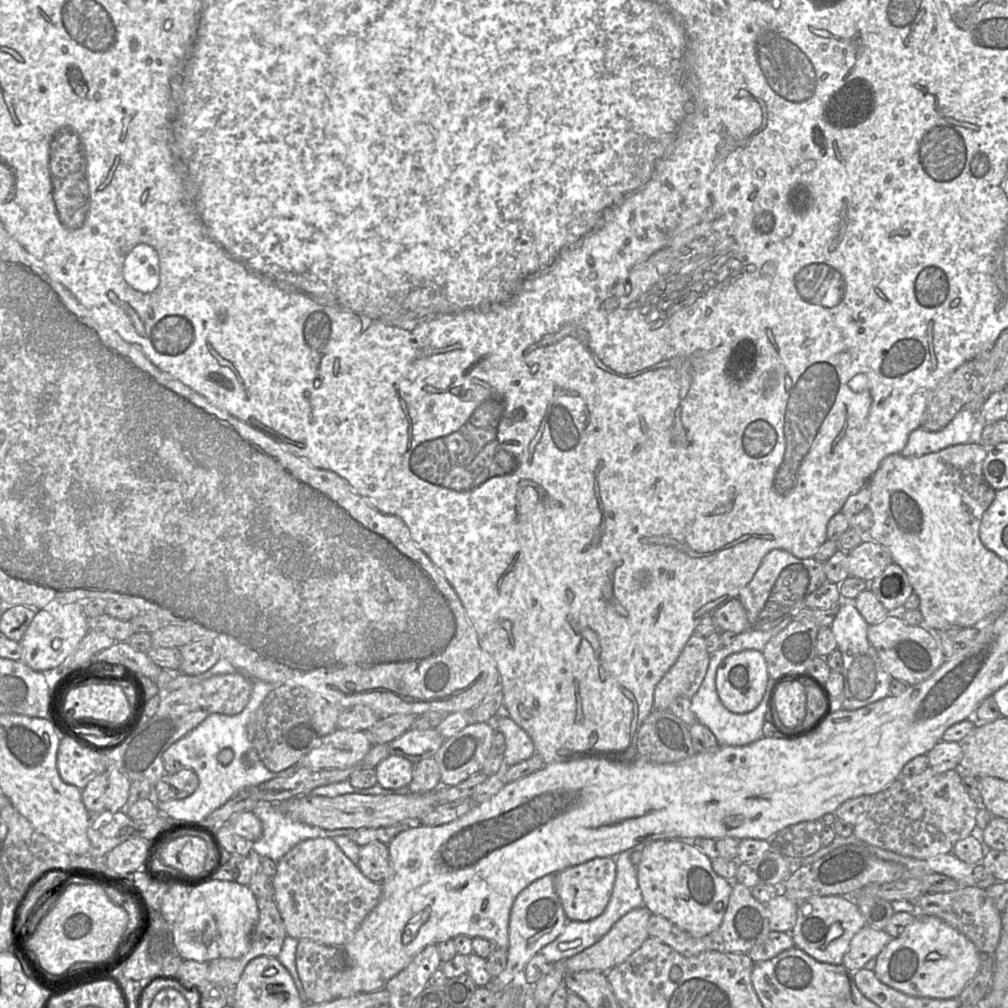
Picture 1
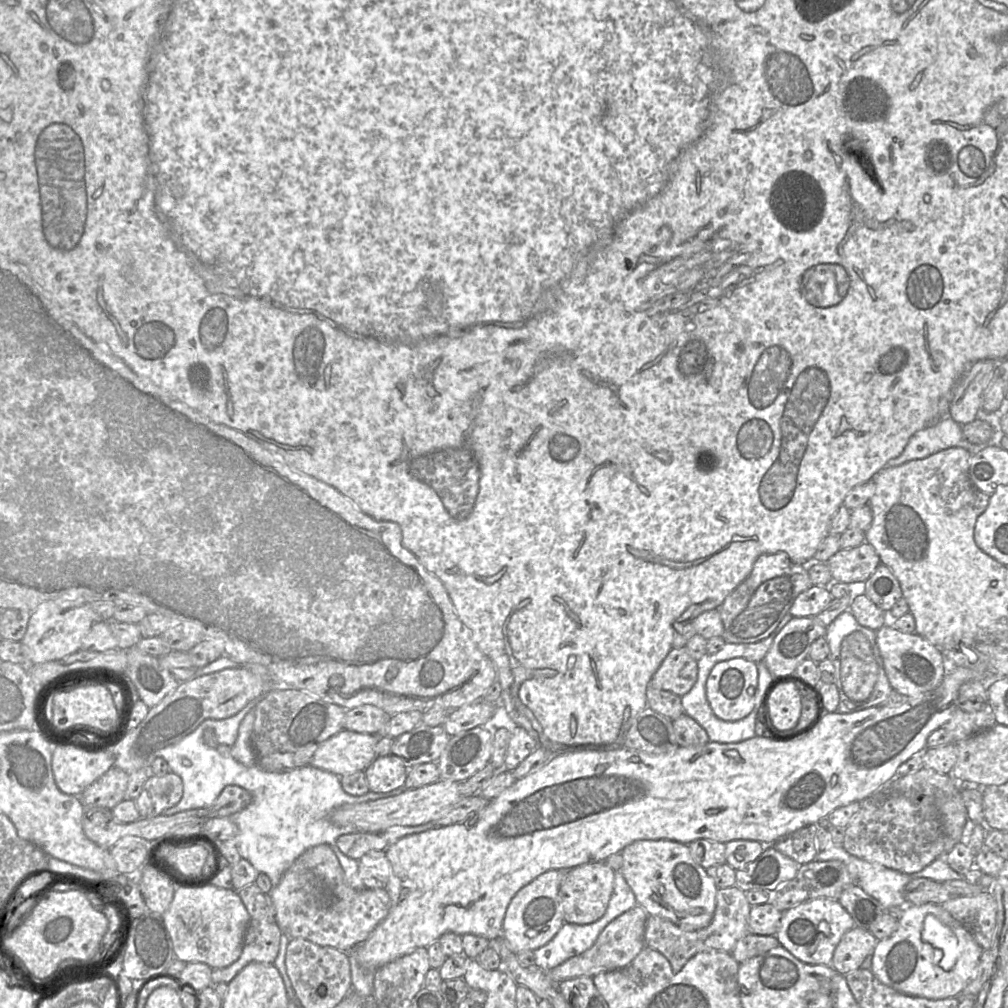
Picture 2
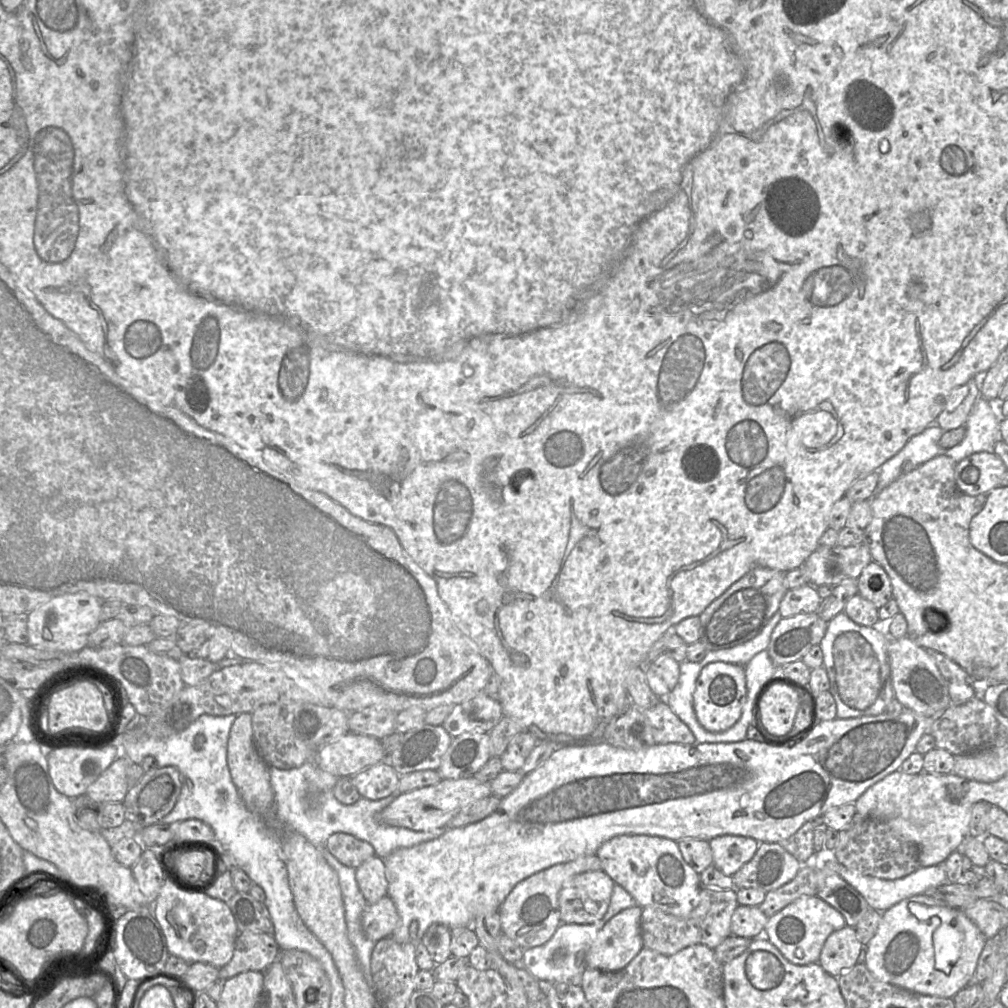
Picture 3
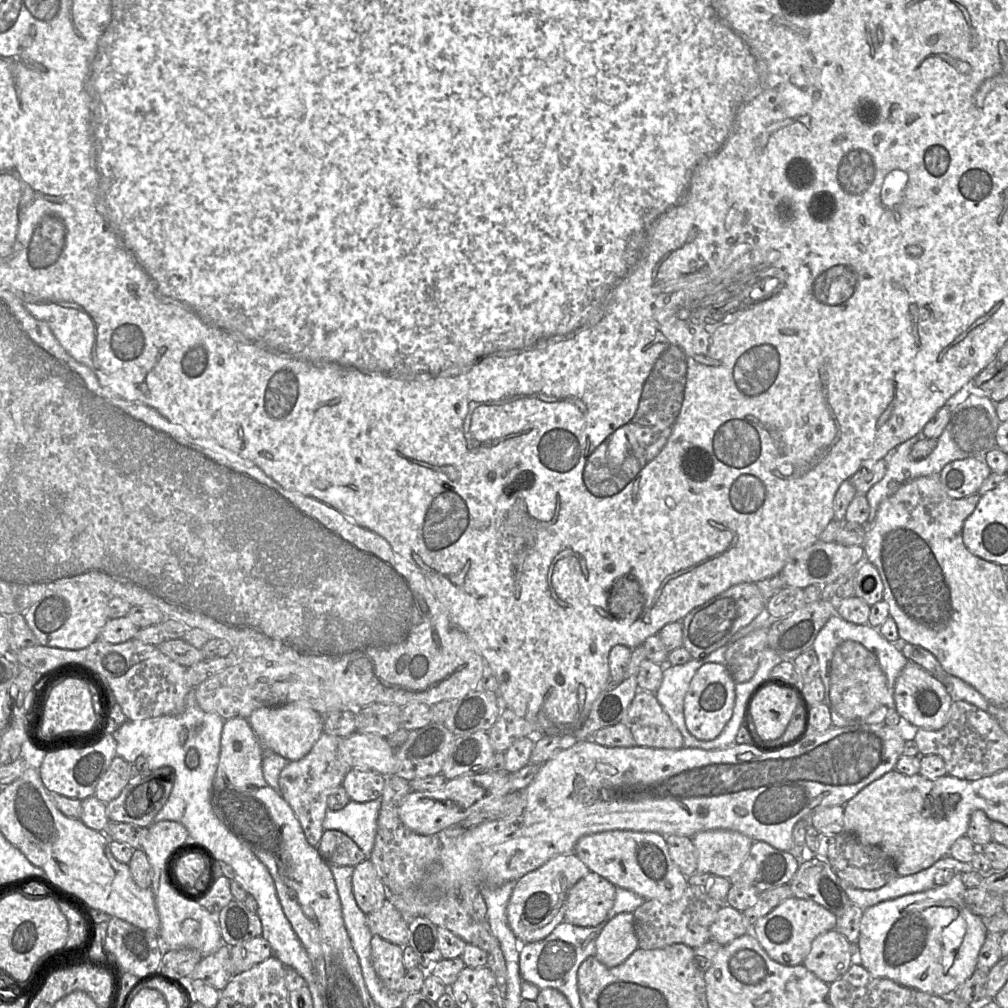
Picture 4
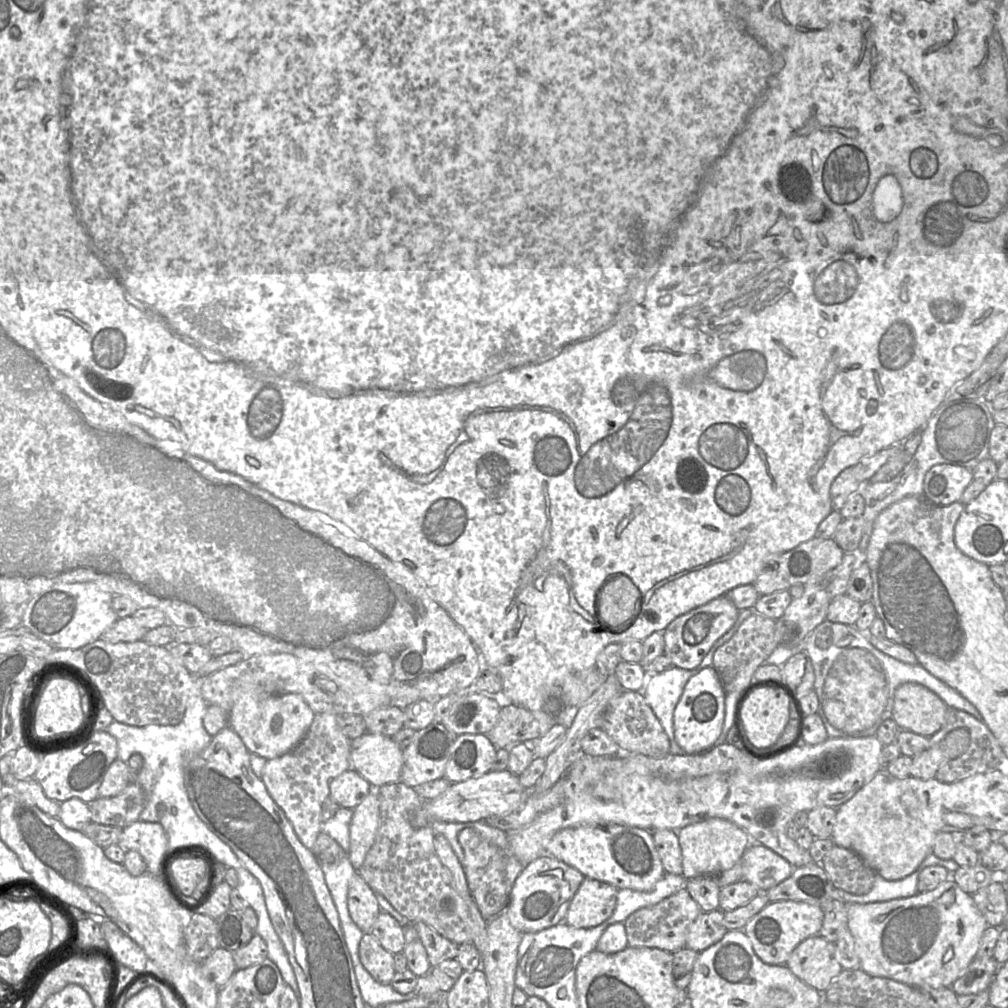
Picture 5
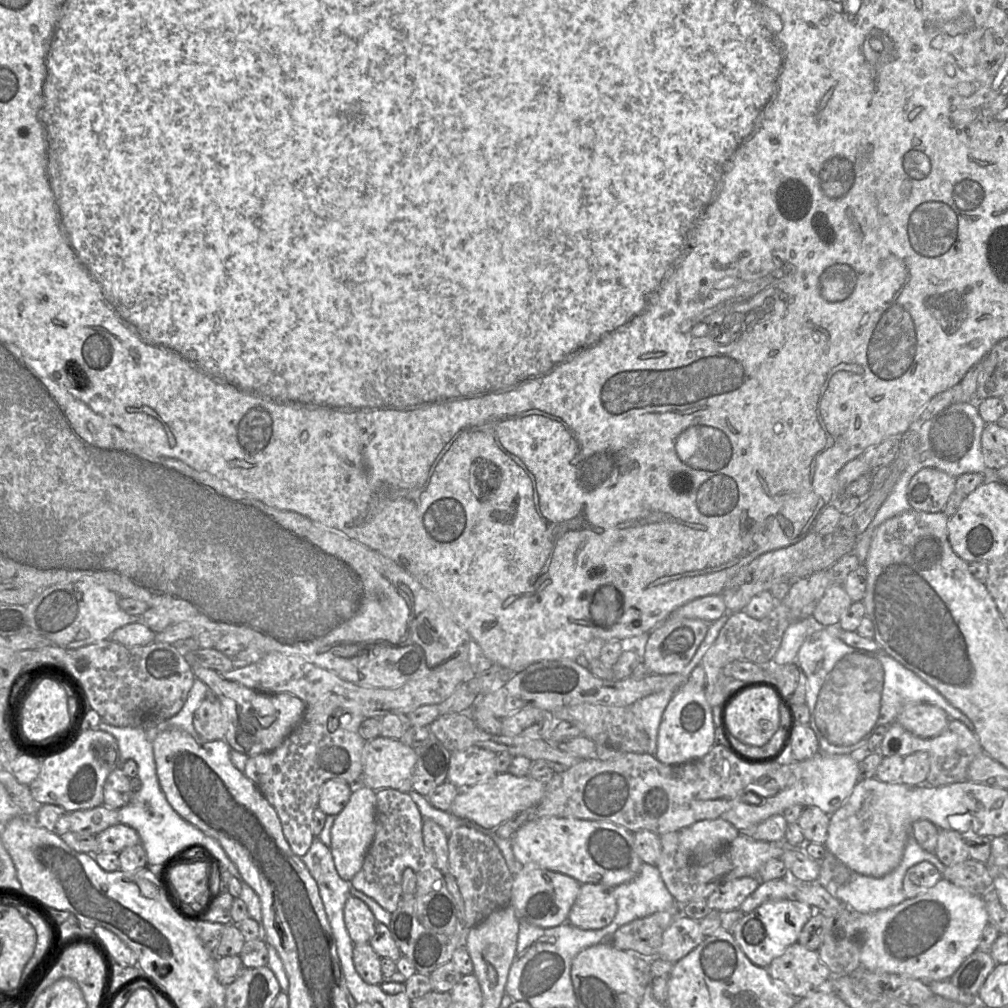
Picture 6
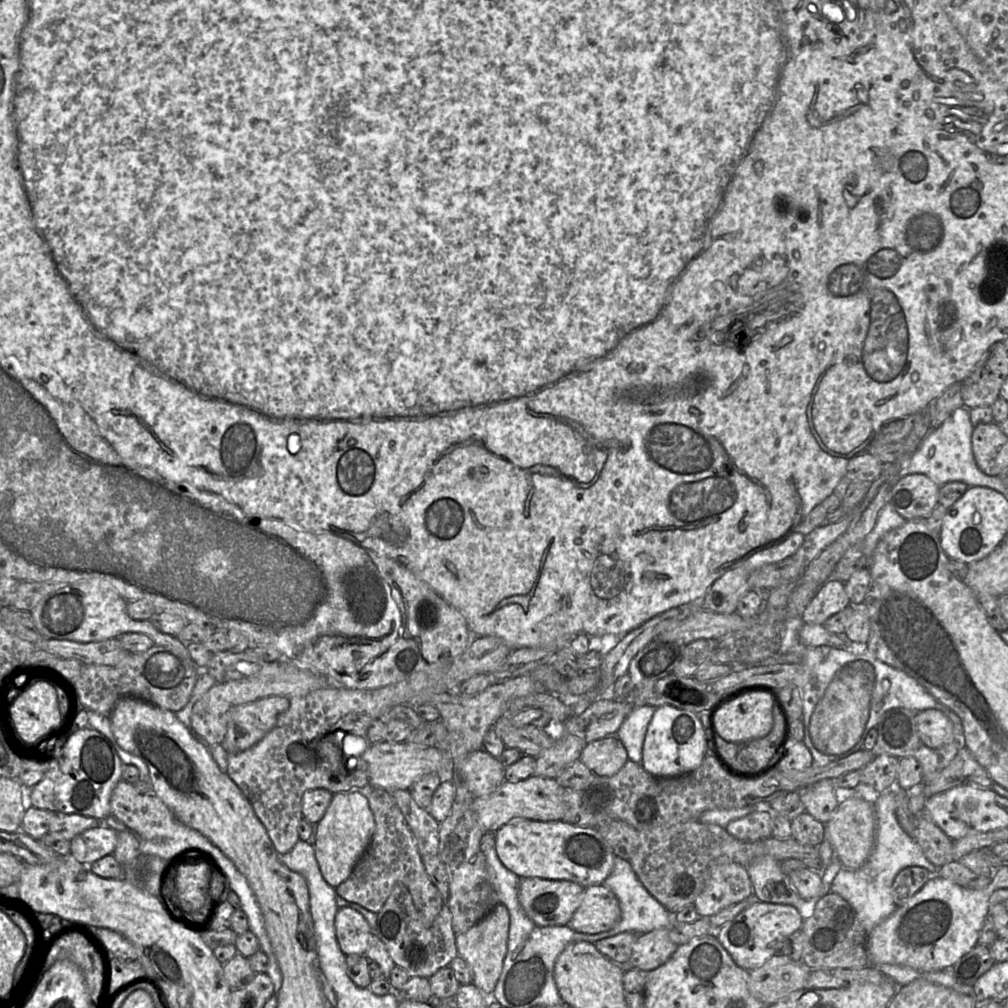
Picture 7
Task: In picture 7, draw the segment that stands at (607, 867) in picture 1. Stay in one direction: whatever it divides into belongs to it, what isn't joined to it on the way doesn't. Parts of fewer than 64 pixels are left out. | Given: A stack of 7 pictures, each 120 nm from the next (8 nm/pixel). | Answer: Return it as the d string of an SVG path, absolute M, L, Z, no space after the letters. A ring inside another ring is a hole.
M604 884L588 886L569 926L577 932L595 934L614 928L621 918L616 895Z

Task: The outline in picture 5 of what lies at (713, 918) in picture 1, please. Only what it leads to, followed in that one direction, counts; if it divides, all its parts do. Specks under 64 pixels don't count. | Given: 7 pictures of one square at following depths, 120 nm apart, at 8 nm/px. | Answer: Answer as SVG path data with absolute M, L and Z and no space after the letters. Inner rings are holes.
M610 824L564 828L550 839L546 855L576 868L586 878L608 883L617 889L650 891L665 874L652 832L637 827Z

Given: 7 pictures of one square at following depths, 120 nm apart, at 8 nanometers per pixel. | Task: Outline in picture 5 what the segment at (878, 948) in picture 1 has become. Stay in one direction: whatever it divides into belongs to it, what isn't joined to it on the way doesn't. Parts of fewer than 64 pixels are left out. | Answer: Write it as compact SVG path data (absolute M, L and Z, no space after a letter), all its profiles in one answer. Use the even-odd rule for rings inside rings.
M815 935L802 941L791 953L785 964L799 979L807 985L815 988L822 994L843 970L836 959L835 943L827 941L825 938Z

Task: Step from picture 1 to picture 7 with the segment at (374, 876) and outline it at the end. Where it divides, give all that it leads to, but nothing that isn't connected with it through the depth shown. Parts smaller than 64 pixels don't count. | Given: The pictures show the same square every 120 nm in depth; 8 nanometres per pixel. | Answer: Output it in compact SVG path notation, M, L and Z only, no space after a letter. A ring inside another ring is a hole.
M350 907L339 908L335 916L336 937L342 952L364 955L372 929L364 916Z

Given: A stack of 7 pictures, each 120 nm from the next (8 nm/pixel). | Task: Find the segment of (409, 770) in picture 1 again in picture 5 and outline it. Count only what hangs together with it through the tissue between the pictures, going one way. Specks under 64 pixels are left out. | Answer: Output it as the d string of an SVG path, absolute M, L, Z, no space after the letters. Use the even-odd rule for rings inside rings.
M350 768L330 783L329 797L341 808L354 809L371 791L375 791L375 788Z

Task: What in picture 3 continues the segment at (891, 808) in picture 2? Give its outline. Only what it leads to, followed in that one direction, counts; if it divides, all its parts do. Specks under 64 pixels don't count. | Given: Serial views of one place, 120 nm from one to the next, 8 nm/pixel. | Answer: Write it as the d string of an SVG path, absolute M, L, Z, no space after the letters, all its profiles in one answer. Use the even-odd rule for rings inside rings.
M858 813L839 831L838 843L834 849L836 860L846 868L885 880L903 878L916 871L920 867L918 853L915 843L894 832L886 822Z

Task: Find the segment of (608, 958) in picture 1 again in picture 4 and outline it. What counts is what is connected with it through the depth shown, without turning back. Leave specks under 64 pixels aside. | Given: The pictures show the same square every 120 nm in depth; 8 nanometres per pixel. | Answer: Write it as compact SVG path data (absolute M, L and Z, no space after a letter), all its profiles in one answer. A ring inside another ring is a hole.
M622 912L606 923L596 940L594 956L612 968L622 964L636 949L638 939L634 929L634 915Z

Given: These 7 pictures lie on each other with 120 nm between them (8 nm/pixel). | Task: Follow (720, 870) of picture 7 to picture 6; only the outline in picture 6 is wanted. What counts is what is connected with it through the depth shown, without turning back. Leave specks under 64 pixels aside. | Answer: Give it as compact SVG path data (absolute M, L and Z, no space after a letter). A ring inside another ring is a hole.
M757 876L734 879L710 894L706 903L711 910L731 911L739 909L740 905L757 889L760 883Z

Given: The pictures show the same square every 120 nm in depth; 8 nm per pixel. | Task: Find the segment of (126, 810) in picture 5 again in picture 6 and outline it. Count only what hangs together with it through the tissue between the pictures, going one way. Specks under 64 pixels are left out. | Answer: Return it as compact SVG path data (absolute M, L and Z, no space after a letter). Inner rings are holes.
M104 804L86 810L69 813L69 831L97 835L118 822L118 810Z

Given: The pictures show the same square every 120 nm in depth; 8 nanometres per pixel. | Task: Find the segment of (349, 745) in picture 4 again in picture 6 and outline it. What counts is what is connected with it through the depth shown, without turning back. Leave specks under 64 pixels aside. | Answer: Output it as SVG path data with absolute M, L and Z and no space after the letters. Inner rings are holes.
M378 736L363 749L363 772L360 785L373 791L395 789L409 793L417 762L415 750L400 740Z

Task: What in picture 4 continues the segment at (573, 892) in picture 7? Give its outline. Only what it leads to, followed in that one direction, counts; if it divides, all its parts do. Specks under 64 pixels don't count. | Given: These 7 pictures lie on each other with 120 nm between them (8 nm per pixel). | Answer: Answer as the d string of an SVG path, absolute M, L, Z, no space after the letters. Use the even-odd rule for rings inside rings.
M575 853L558 855L521 877L507 905L507 920L521 944L545 939L565 921L566 900L570 889L590 872Z

